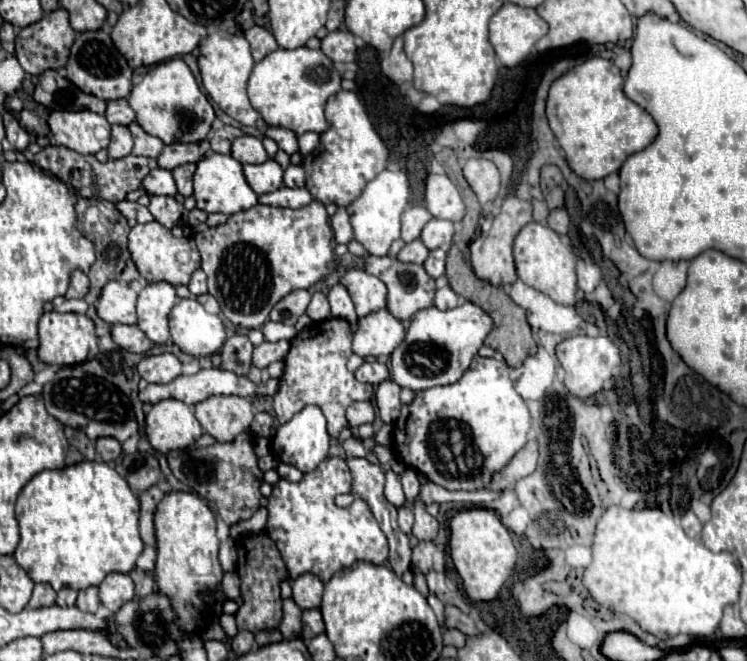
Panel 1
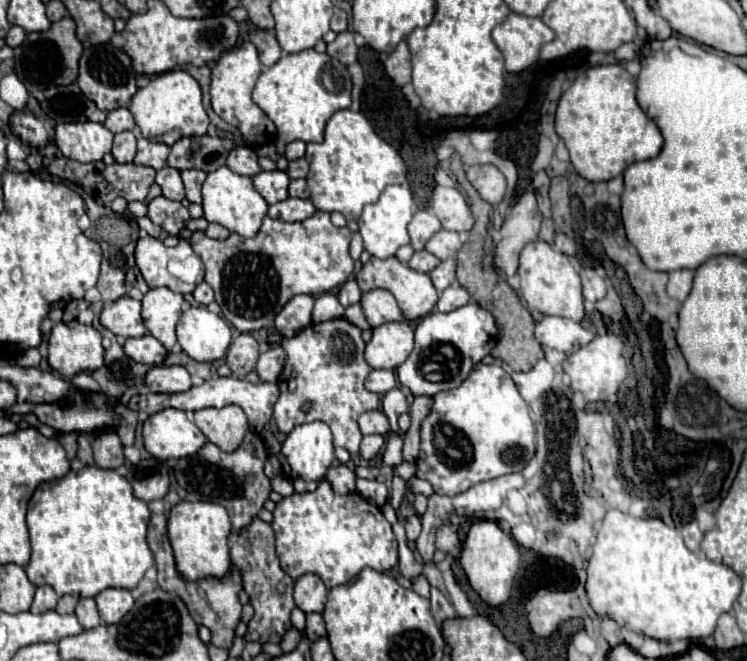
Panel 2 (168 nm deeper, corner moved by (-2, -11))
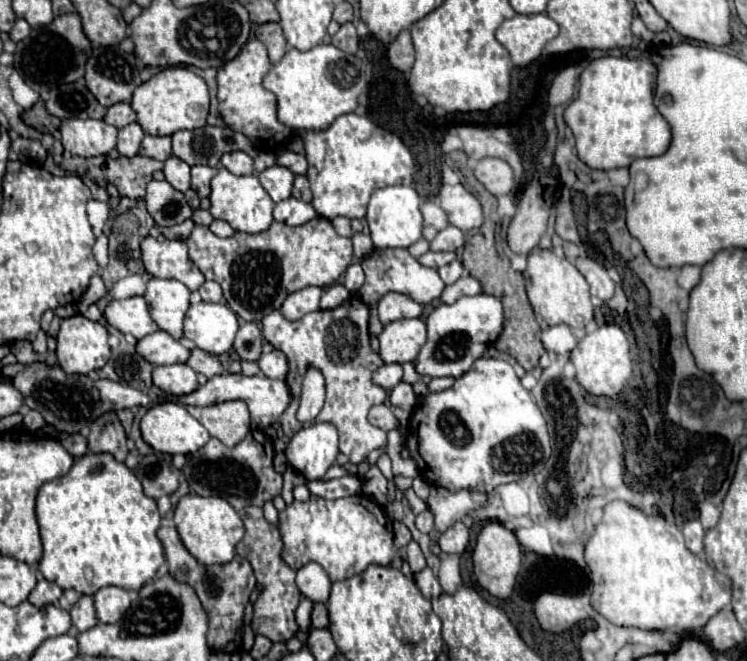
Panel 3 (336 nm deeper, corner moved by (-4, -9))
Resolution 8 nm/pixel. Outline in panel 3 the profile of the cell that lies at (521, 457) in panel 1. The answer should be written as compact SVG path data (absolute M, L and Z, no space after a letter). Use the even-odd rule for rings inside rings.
M431 487L431 493L427 497L427 509L435 517L435 531L443 533L455 521L461 521L463 515L469 515L471 511L483 507L487 495L483 493L483 501L475 501L475 495L477 491L473 489L447 491L443 487Z

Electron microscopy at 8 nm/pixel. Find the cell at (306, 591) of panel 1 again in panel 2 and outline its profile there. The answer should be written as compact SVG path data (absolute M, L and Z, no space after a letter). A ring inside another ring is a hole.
M301 575L295 581L295 603L305 613L321 613L327 599L327 587L319 575Z

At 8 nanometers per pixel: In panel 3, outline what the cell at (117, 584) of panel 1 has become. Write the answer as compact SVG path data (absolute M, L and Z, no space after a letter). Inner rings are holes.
M103 587L93 595L93 599L97 609L97 619L101 623L117 623L131 605L129 591L121 587Z

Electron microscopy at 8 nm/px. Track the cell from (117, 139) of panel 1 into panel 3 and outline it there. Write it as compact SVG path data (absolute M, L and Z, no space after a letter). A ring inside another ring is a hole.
M131 123L119 129L119 139L117 139L117 151L123 157L135 157L139 153L141 147L141 139L143 139L143 129L139 127L139 123Z

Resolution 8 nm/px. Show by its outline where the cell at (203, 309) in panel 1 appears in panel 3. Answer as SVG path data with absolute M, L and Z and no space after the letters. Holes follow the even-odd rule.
M201 301L189 307L183 337L211 355L221 355L231 349L237 329L237 315L225 303Z

